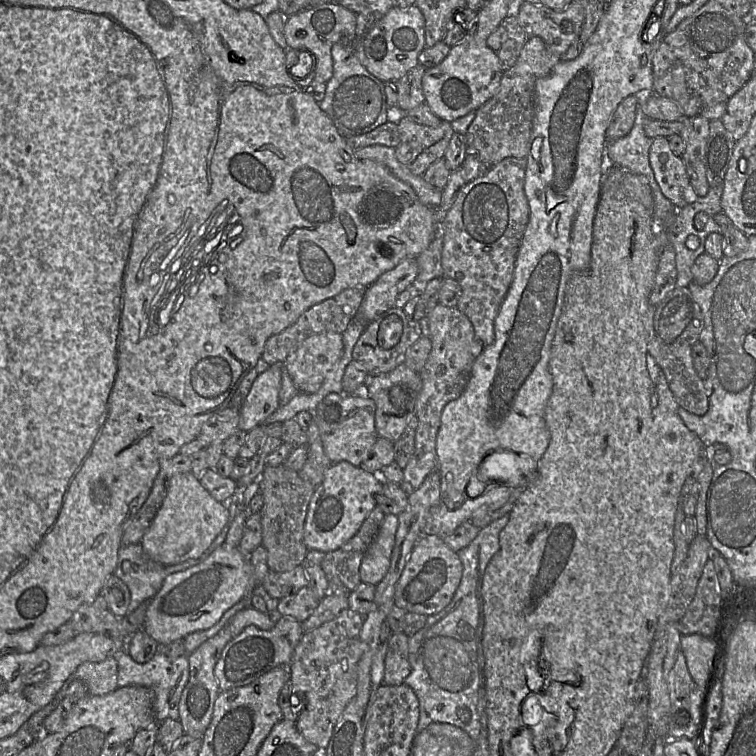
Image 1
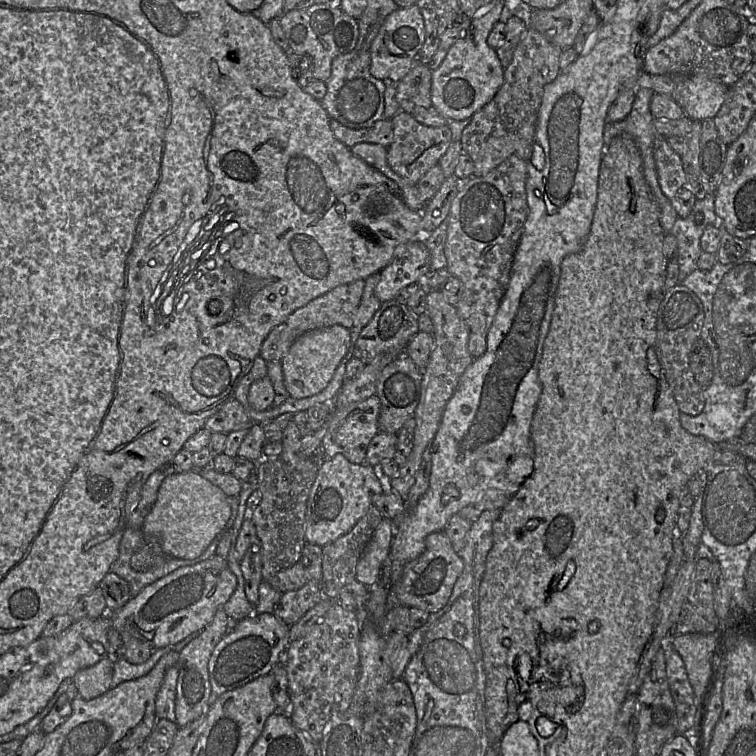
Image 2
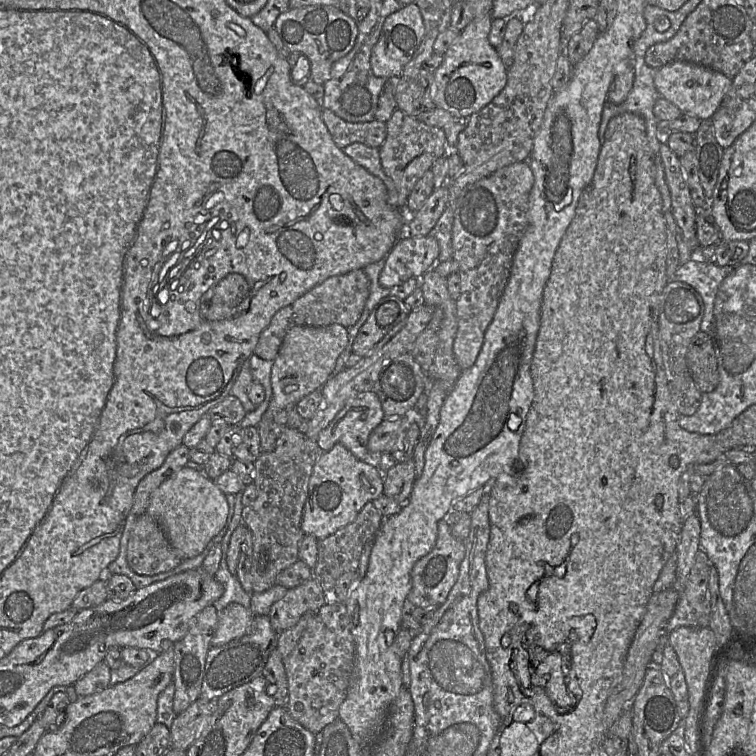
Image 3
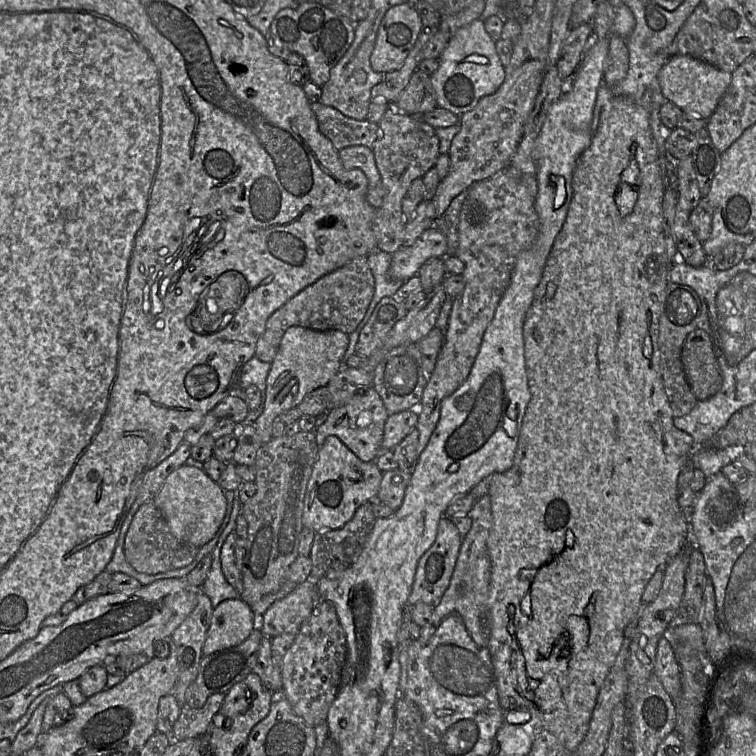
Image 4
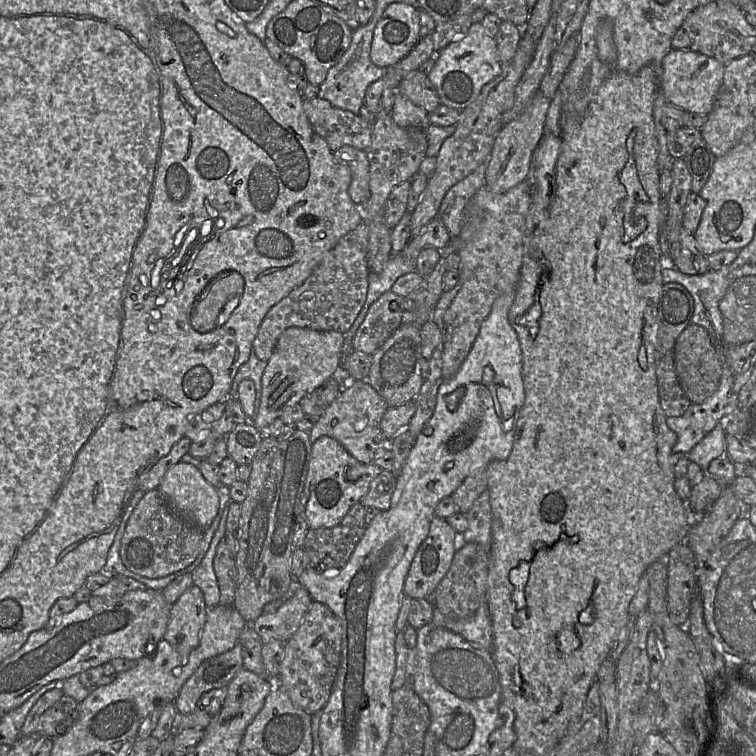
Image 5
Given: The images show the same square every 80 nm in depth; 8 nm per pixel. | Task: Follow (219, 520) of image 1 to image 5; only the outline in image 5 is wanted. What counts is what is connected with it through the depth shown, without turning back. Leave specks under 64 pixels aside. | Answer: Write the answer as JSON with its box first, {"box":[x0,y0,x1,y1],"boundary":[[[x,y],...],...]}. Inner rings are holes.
{"box":[159,462,218,531],"boundary":[[[186,462],[173,465],[161,480],[159,491],[175,512],[189,525],[205,531],[218,514],[217,488],[205,480],[198,467]]]}

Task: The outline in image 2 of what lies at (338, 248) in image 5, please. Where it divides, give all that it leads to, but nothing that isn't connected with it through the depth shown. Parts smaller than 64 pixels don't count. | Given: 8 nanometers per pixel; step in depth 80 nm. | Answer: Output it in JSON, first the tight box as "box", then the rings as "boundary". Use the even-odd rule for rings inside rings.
{"box":[259,279,365,361],"boundary":[[[363,279],[343,284],[298,308],[283,323],[277,325],[269,332],[261,345],[259,355],[265,361],[281,361],[294,341],[308,331],[333,325],[341,325],[347,329],[351,328],[361,302],[364,287],[365,280]]]}

